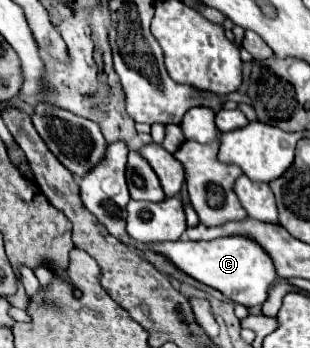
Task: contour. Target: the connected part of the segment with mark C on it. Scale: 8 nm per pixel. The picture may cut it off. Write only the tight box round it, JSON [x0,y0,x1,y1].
[134,235,276,307]

